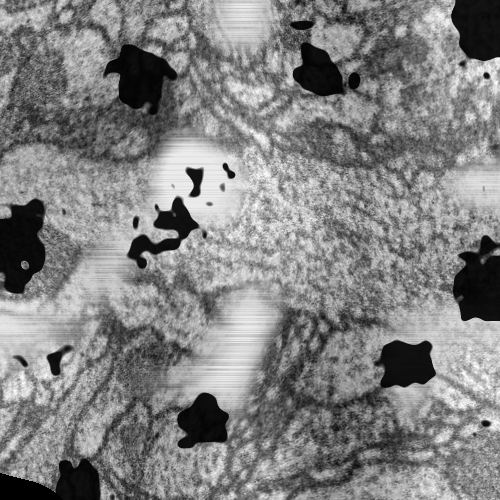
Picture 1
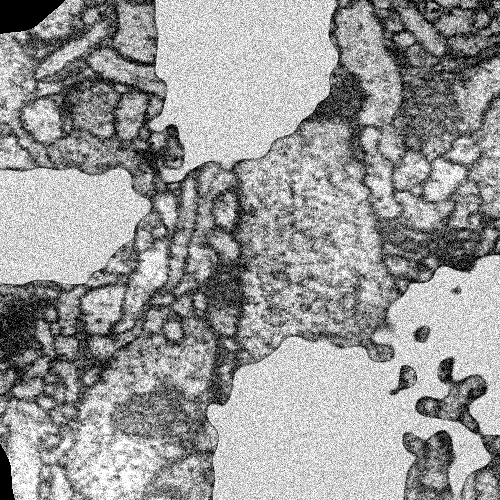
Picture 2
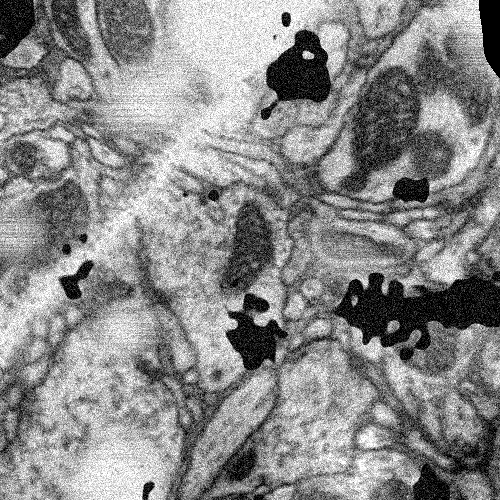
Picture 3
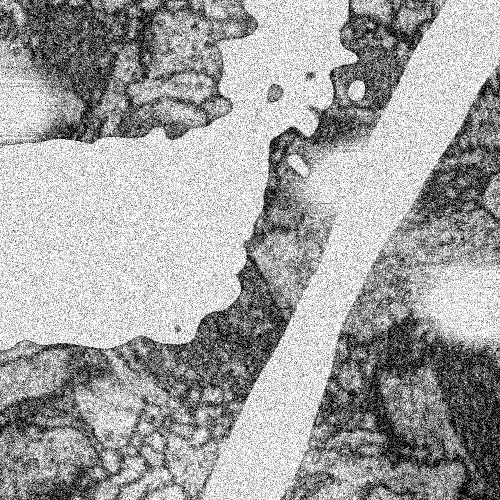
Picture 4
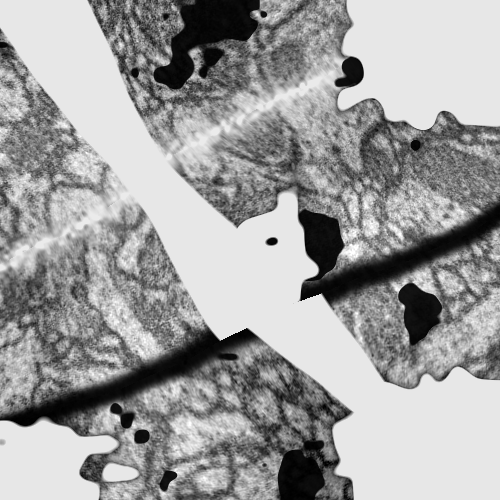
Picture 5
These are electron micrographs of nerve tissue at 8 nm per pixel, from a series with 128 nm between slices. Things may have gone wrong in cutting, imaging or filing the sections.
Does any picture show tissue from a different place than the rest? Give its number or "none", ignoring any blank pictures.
3

